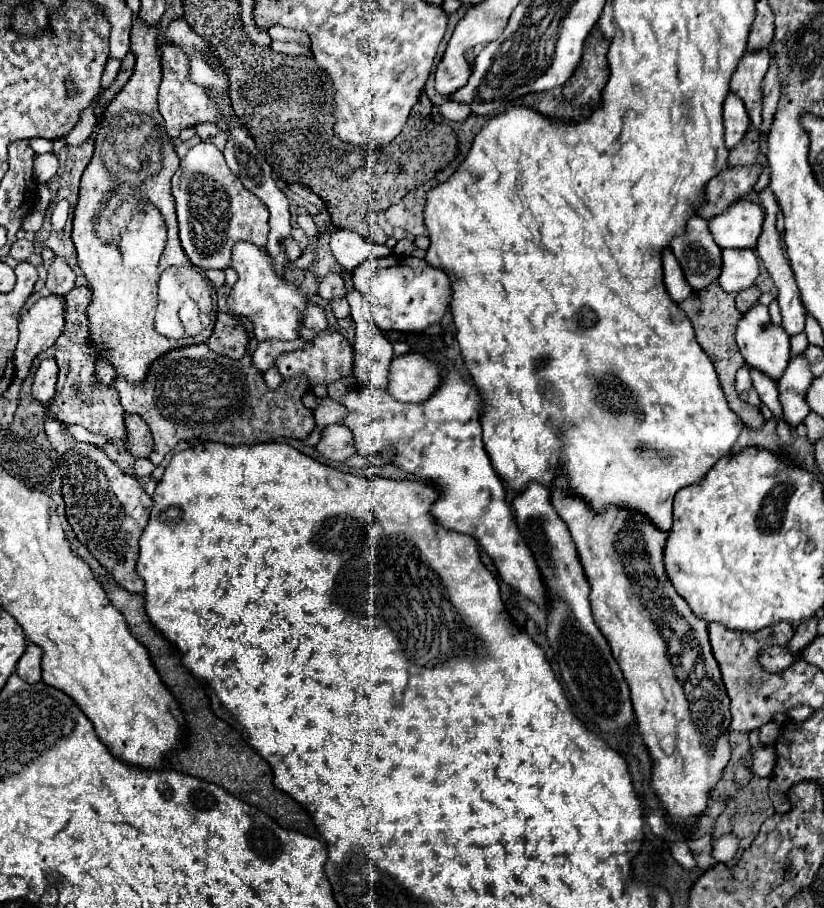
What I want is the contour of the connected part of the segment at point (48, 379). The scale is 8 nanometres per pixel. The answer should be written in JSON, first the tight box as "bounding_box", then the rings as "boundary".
{"bounding_box":[34,358,58,406],"boundary":[[[46,358],[40,362],[40,368],[34,376],[34,396],[42,402],[42,406],[48,406],[56,392],[56,380],[58,380],[58,364],[54,358]]]}

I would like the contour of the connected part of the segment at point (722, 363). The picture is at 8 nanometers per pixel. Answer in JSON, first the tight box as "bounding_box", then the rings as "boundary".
{"bounding_box":[680,282,764,430],"boundary":[[[712,282],[712,286],[706,286],[704,290],[694,290],[684,302],[680,302],[680,308],[686,312],[686,316],[690,318],[694,330],[696,330],[696,340],[698,344],[702,346],[702,350],[712,358],[716,370],[718,370],[718,376],[720,376],[720,384],[722,384],[722,390],[728,398],[728,404],[730,408],[744,420],[744,426],[752,428],[752,430],[758,430],[762,428],[764,424],[764,418],[760,414],[760,410],[754,410],[754,406],[742,402],[734,390],[734,376],[736,376],[736,370],[744,364],[744,358],[740,358],[740,350],[736,346],[736,340],[734,340],[734,332],[736,332],[736,324],[738,320],[742,318],[742,314],[736,310],[734,306],[734,300],[736,300],[736,294],[728,294],[720,288],[718,282]]]}

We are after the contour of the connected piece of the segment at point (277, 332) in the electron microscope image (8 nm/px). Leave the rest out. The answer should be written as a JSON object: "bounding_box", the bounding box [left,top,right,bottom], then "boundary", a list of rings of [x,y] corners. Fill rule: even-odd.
{"bounding_box":[228,242,308,340],"boundary":[[[238,242],[232,250],[232,268],[238,272],[238,282],[230,292],[228,308],[236,316],[246,316],[254,324],[256,340],[296,340],[300,328],[302,310],[308,306],[306,292],[296,286],[296,282],[288,282],[274,274],[272,258],[266,250],[250,242]]]}

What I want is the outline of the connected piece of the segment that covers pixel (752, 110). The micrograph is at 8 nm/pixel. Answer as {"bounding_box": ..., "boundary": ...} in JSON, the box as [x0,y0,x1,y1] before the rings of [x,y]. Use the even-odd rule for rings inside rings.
{"bounding_box":[730,48,772,128],"boundary":[[[760,48],[754,52],[746,50],[744,58],[738,62],[738,70],[732,74],[732,80],[730,80],[732,92],[736,92],[744,100],[744,106],[756,128],[760,128],[760,124],[762,124],[760,84],[770,66],[770,58],[772,56],[770,56],[768,48]]]}

